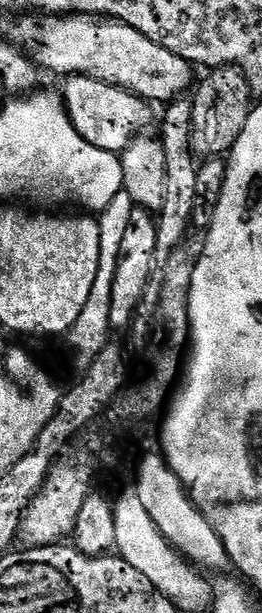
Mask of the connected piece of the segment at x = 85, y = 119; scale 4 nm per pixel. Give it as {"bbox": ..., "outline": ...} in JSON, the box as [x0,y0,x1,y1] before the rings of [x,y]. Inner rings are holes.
{"bbox":[62,76,149,155],"outline":[[[72,76],[67,79],[68,87],[62,90],[68,117],[82,135],[94,148],[119,155],[133,138],[137,137],[148,126],[149,103],[140,99],[137,94],[99,82],[93,78]]]}

